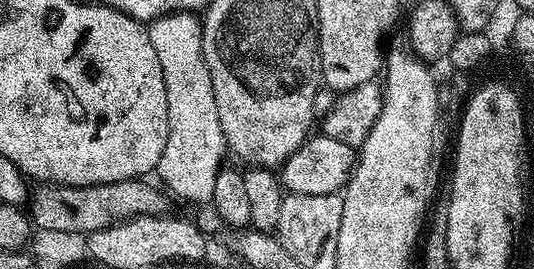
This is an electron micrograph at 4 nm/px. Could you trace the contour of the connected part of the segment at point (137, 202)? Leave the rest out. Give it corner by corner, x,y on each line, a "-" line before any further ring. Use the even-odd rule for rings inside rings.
132,178
122,182
95,184
94,186
41,184
36,187
37,190
32,195
27,210
31,215
32,225
38,231
51,229
88,236
99,232
99,228
107,228
117,222
125,222
128,218
161,214
164,211
165,202
157,195
158,187
156,185
154,185
155,187
148,186
147,183
148,181

